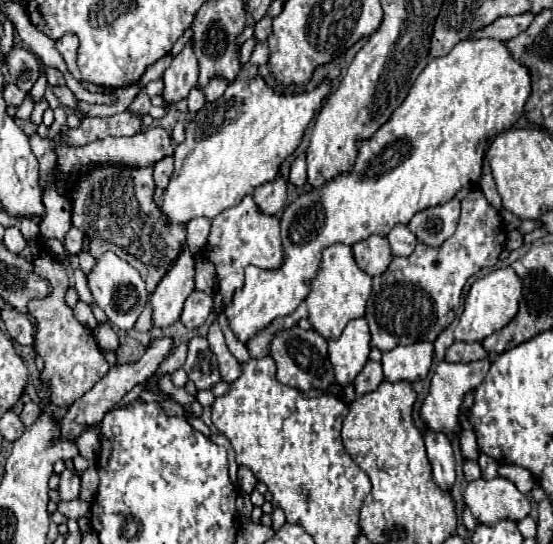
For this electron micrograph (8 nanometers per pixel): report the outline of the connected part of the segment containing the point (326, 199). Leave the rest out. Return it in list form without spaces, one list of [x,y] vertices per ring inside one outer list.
[[[475,39],[475,41],[461,41],[457,43],[451,53],[443,55],[443,57],[435,57],[429,61],[429,65],[423,69],[423,73],[415,79],[407,99],[397,107],[397,111],[391,115],[391,119],[365,143],[359,145],[359,157],[355,161],[355,167],[353,167],[353,173],[349,175],[339,175],[337,179],[333,181],[327,181],[321,189],[317,191],[309,191],[309,193],[303,193],[297,197],[297,201],[293,201],[291,205],[287,205],[287,209],[283,211],[283,217],[281,217],[281,237],[283,237],[283,253],[285,253],[285,263],[277,269],[277,271],[265,271],[265,269],[259,269],[259,267],[247,267],[245,269],[245,285],[241,289],[235,291],[233,295],[233,303],[227,305],[225,309],[225,315],[227,315],[227,321],[229,321],[229,327],[231,331],[235,333],[235,337],[247,345],[249,339],[253,339],[259,331],[263,331],[273,319],[281,317],[281,315],[291,315],[299,303],[309,295],[311,291],[311,281],[315,279],[319,267],[321,267],[321,253],[325,247],[341,241],[345,245],[355,245],[357,241],[361,239],[367,239],[369,235],[387,235],[393,225],[397,223],[409,223],[411,217],[417,213],[417,211],[423,211],[423,209],[429,209],[429,207],[435,207],[435,205],[443,205],[447,203],[451,197],[455,197],[455,193],[463,187],[471,187],[473,183],[477,183],[481,179],[481,159],[483,159],[483,153],[485,153],[485,147],[487,147],[487,141],[491,141],[495,135],[507,131],[509,127],[513,127],[519,117],[523,115],[523,109],[525,109],[525,103],[531,95],[531,75],[529,75],[529,69],[523,65],[523,63],[517,63],[517,59],[513,59],[509,47],[499,41],[499,39]]]

